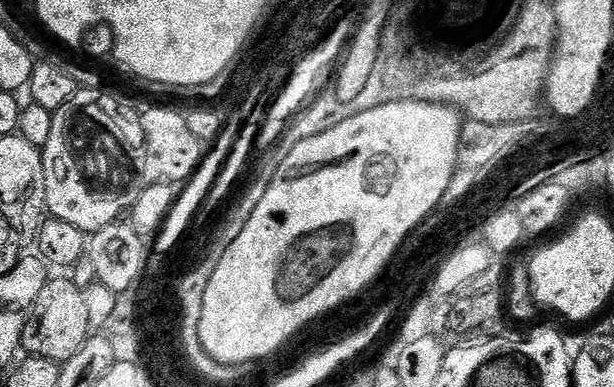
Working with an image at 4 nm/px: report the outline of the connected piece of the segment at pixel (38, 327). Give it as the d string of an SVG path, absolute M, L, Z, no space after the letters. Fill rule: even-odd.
M51 277L40 288L26 319L21 349L32 358L47 358L59 364L72 360L92 334L92 306L87 295L69 277Z

